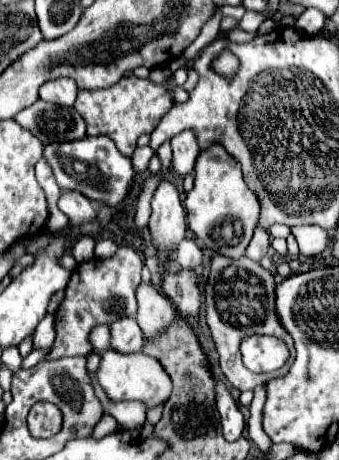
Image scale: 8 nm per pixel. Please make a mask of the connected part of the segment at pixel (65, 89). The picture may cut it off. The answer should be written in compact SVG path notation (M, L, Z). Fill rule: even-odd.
M56 78L40 86L40 98L58 106L72 106L76 92L78 88L72 78Z

